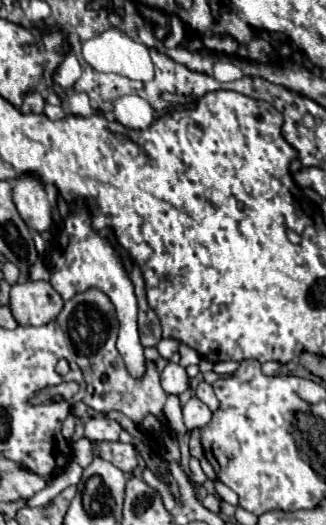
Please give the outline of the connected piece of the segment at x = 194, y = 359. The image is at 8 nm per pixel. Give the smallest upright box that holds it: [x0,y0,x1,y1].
[178,343,202,367]

